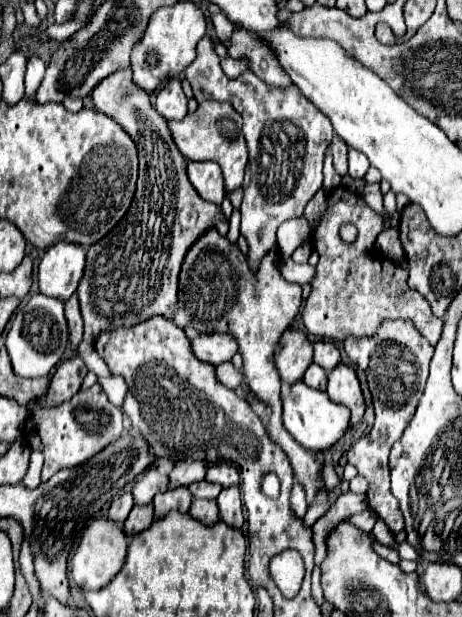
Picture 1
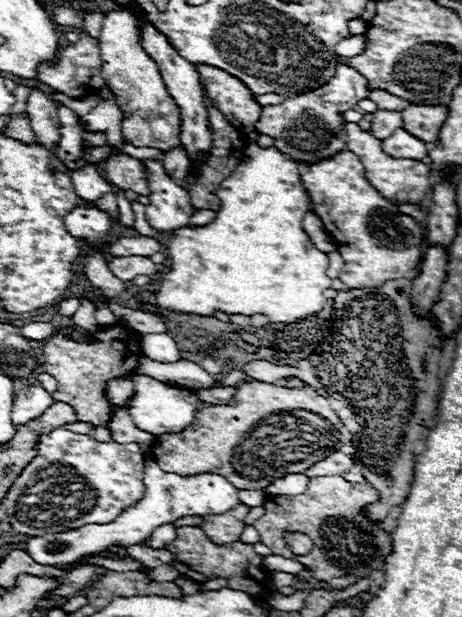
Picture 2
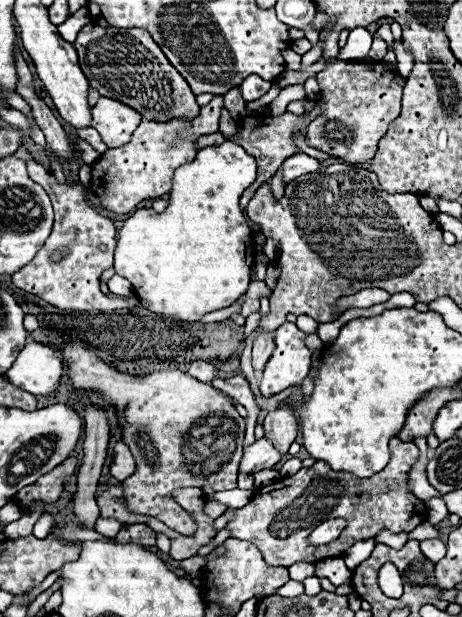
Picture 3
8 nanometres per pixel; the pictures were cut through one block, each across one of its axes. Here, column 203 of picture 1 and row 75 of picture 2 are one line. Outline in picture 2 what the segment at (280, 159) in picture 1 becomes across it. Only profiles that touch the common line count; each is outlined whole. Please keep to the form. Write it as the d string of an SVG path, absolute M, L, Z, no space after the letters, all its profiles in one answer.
M80 32L80 36L80 42L60 50L60 60L54 68L40 66L38 70L42 82L58 88L70 98L80 98L90 86L92 76L100 74L98 44L86 32Z

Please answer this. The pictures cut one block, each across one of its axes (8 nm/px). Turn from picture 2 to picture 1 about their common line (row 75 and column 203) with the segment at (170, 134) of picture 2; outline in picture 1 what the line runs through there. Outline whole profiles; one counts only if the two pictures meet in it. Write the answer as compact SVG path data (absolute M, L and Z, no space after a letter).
M206 100L198 106L194 114L186 114L180 122L168 124L174 136L176 146L188 160L214 160L220 164L224 174L226 190L232 192L242 186L244 180L244 168L248 162L248 148L242 134L242 116L236 114L234 106L228 102L214 102Z

